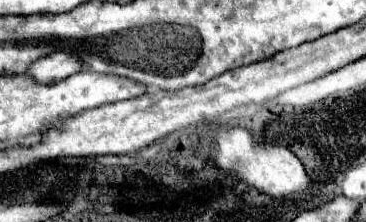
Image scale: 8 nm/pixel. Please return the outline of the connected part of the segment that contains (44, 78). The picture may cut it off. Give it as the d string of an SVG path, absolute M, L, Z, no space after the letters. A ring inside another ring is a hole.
M52 52L50 56L38 58L34 64L30 64L28 74L38 84L56 84L80 70L82 62L76 56L70 56L66 52Z

